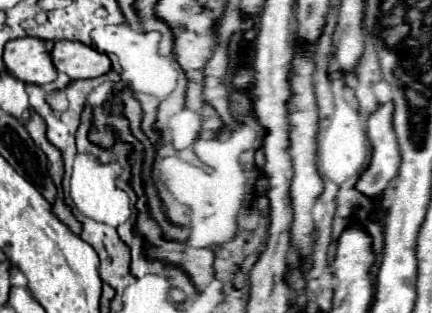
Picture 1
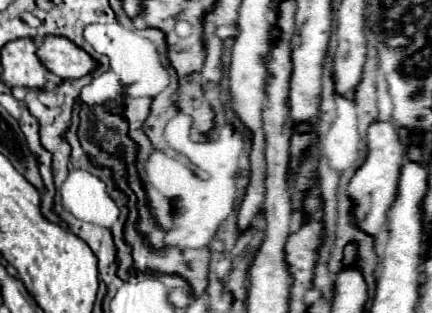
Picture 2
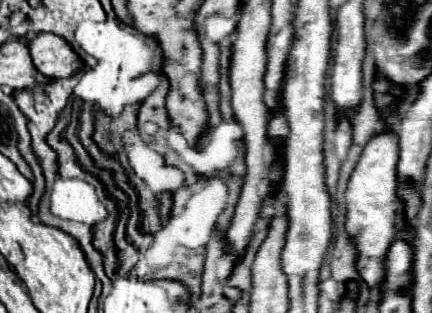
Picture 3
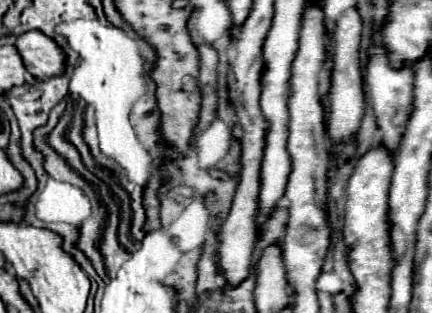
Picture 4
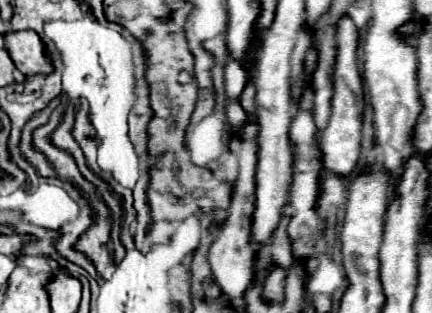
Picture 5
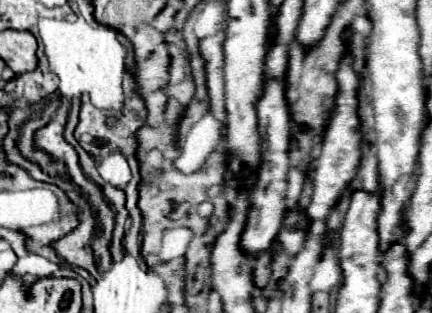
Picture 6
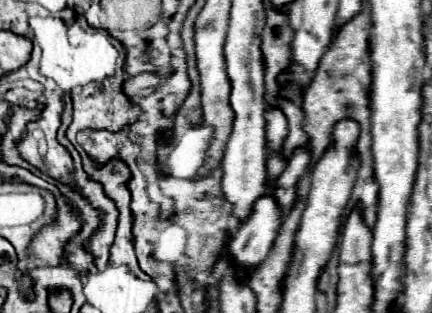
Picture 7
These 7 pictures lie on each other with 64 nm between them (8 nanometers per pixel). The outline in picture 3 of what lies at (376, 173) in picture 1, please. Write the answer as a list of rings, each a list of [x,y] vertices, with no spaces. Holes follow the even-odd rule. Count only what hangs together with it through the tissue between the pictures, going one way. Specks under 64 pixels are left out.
[[[392,130],[378,132],[366,144],[346,188],[346,230],[358,246],[358,272],[370,288],[374,288],[384,272],[380,260],[396,238],[396,210],[398,210],[398,134]]]

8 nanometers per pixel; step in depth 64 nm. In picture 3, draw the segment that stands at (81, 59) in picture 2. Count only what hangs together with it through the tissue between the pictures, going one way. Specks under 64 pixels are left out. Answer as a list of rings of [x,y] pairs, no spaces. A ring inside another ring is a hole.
[[[38,34],[28,44],[32,62],[44,76],[70,78],[84,68],[84,60],[64,38],[56,34]]]

